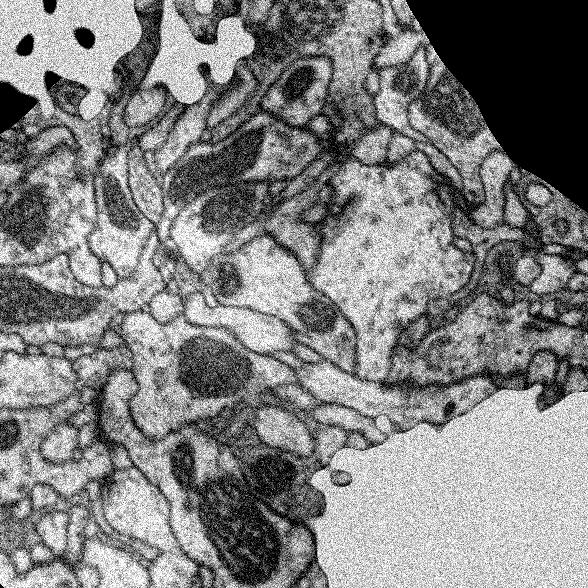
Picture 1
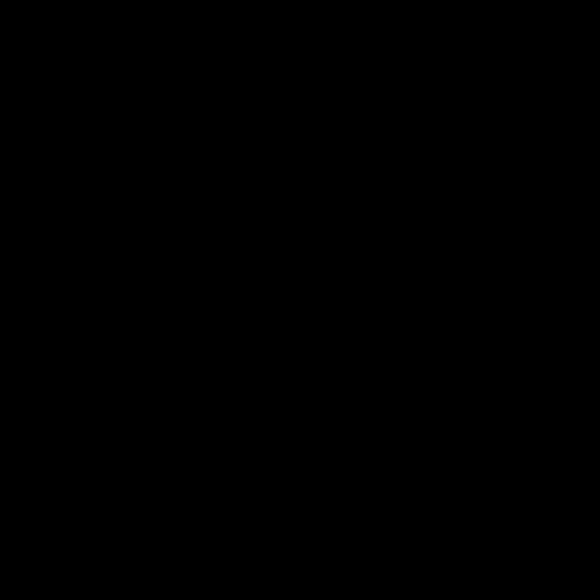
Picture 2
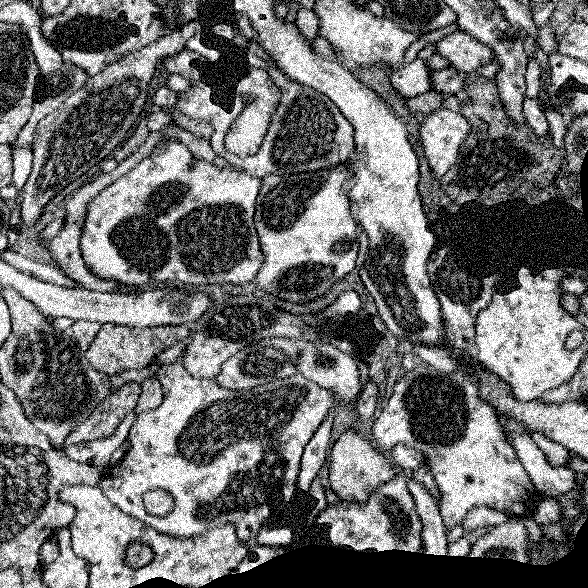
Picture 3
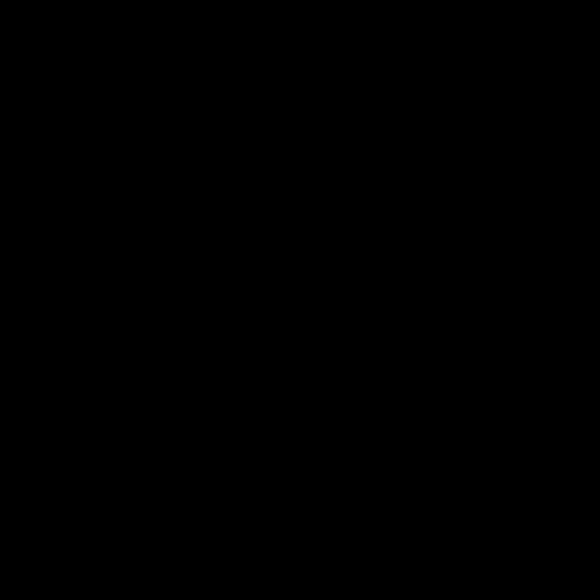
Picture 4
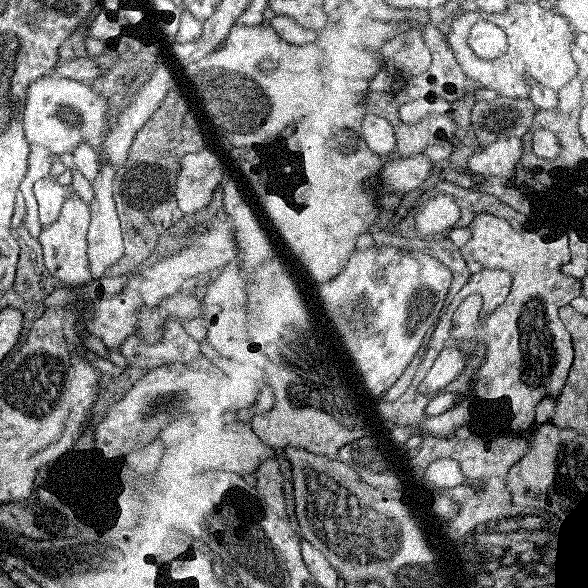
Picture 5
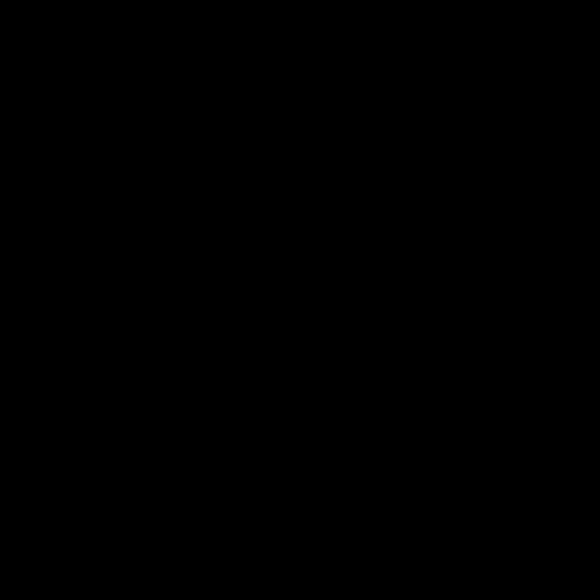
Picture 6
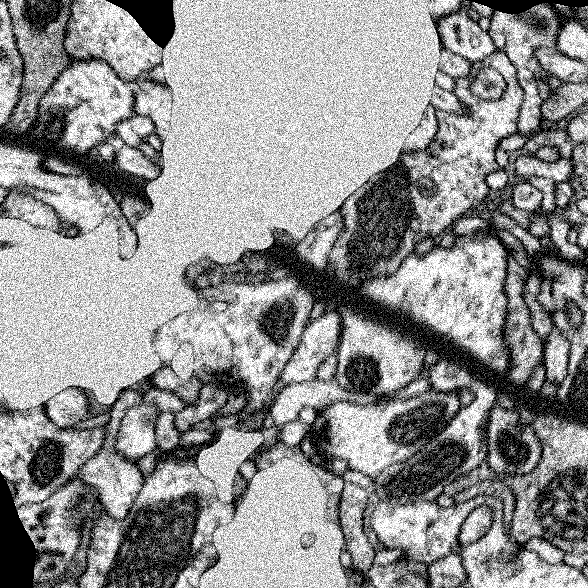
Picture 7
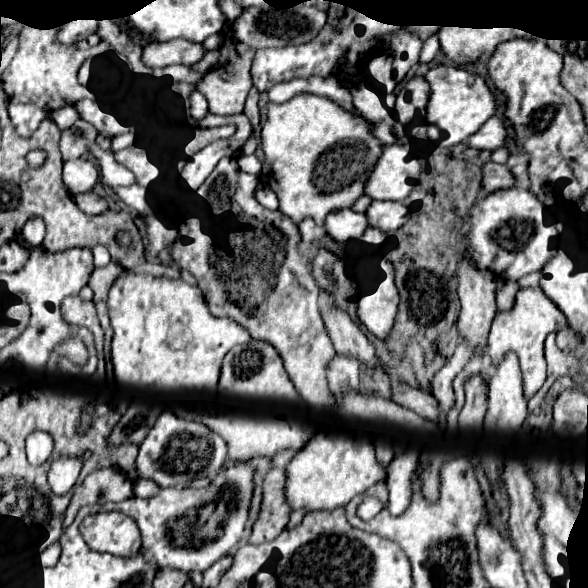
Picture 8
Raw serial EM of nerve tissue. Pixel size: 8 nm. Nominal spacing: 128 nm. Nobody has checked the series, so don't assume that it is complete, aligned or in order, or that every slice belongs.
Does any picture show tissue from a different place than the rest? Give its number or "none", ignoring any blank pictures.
none

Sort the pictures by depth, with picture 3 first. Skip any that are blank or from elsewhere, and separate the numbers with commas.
3, 5, 8, 7, 1

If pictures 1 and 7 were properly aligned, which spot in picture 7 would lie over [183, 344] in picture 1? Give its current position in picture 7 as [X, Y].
[279, 356]

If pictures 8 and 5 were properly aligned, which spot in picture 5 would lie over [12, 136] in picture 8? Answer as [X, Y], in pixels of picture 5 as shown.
[570, 126]

